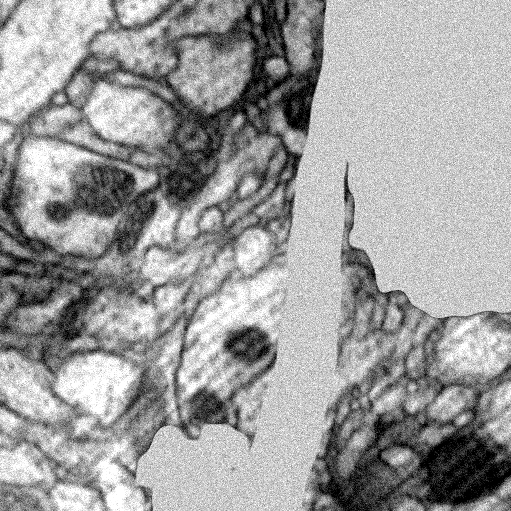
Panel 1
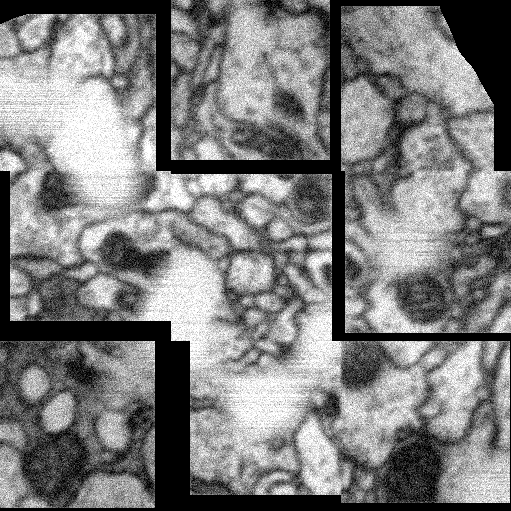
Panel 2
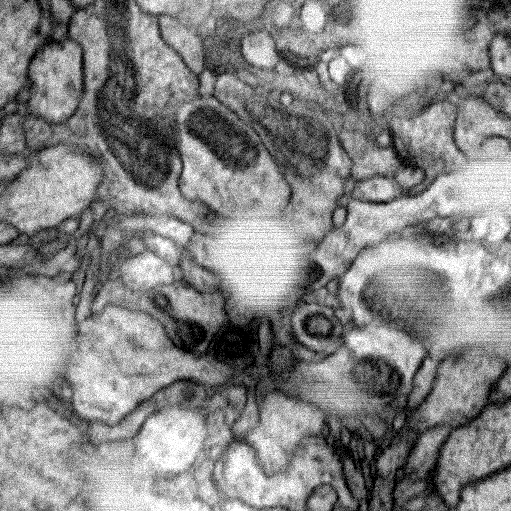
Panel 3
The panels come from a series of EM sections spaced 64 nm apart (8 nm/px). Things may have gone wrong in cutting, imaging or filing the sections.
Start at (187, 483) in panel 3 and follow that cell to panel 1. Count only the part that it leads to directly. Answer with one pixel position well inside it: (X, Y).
(78, 88)

